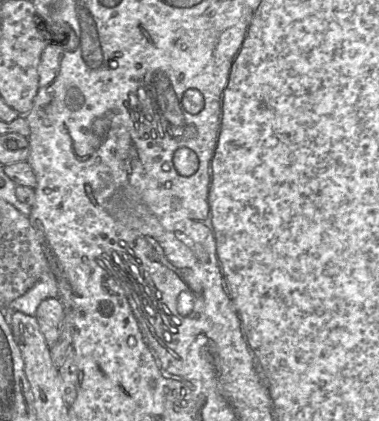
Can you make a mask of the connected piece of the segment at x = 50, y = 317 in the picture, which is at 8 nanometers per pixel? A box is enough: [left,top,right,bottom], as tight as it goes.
[35,298,64,349]

